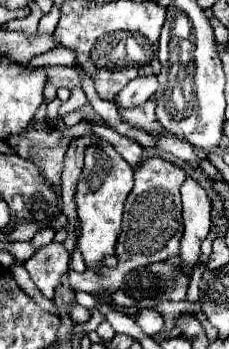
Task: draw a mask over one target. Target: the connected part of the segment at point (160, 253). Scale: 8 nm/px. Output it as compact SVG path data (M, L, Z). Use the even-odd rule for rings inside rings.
M147 158L141 168L135 172L135 186L125 202L125 214L123 214L123 230L121 230L121 236L117 240L117 258L119 258L119 264L117 268L101 268L101 274L97 272L91 272L91 270L85 270L83 274L79 272L69 272L69 282L75 290L81 290L81 292L89 292L89 294L95 294L95 296L105 296L107 292L113 294L121 282L123 282L123 276L135 268L143 268L143 266L149 266L149 264L155 264L155 262L163 262L167 258L173 258L173 256L179 256L179 238L183 234L183 222L181 222L181 194L179 194L179 188L181 184L185 182L185 172L177 166L173 166L171 162L165 162L163 158Z

